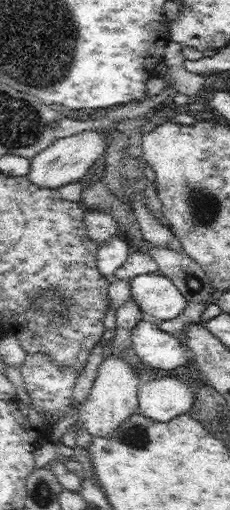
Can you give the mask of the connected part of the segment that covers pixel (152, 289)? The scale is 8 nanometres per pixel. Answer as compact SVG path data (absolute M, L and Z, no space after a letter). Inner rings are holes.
M160 272L137 275L134 279L129 280L129 282L130 298L140 306L143 315L150 320L161 322L174 319L174 317L178 317L184 311L184 307L187 305L186 298L174 285L174 282Z

